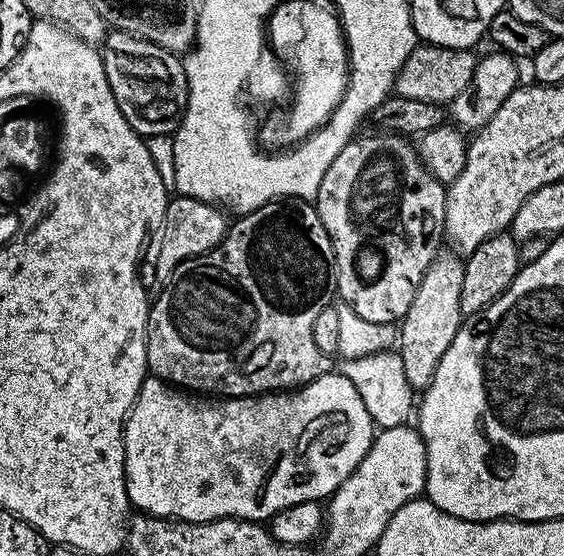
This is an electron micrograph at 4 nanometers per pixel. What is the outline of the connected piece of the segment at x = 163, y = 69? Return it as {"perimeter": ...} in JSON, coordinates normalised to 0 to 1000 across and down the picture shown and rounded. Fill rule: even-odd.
{"perimeter":[[[227,52],[215,56],[195,54],[183,72],[183,104],[186,110],[186,129],[193,140],[197,160],[204,167],[207,185],[215,200],[225,210],[225,218],[243,236],[243,241],[259,246],[271,241],[301,241],[312,237],[312,228],[323,227],[335,196],[335,138],[332,121],[321,113],[309,94],[298,92],[294,85],[280,77],[255,70]]]}

